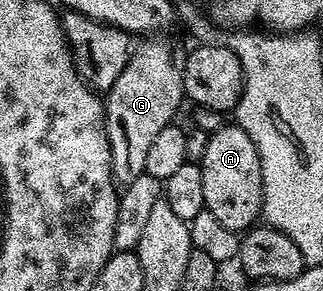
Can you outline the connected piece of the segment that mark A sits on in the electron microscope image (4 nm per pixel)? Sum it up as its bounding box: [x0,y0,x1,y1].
[199,125,262,233]

